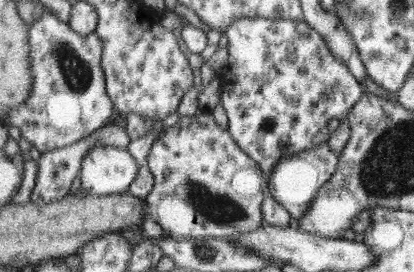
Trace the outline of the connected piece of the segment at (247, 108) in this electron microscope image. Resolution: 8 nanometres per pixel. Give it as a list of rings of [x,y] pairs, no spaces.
[[[237,18],[229,24],[225,34],[229,58],[219,75],[221,106],[228,116],[233,140],[256,160],[268,182],[272,169],[281,160],[328,142],[329,120],[348,118],[349,110],[363,98],[363,84],[357,81],[344,62],[335,58],[324,38],[303,19]]]

